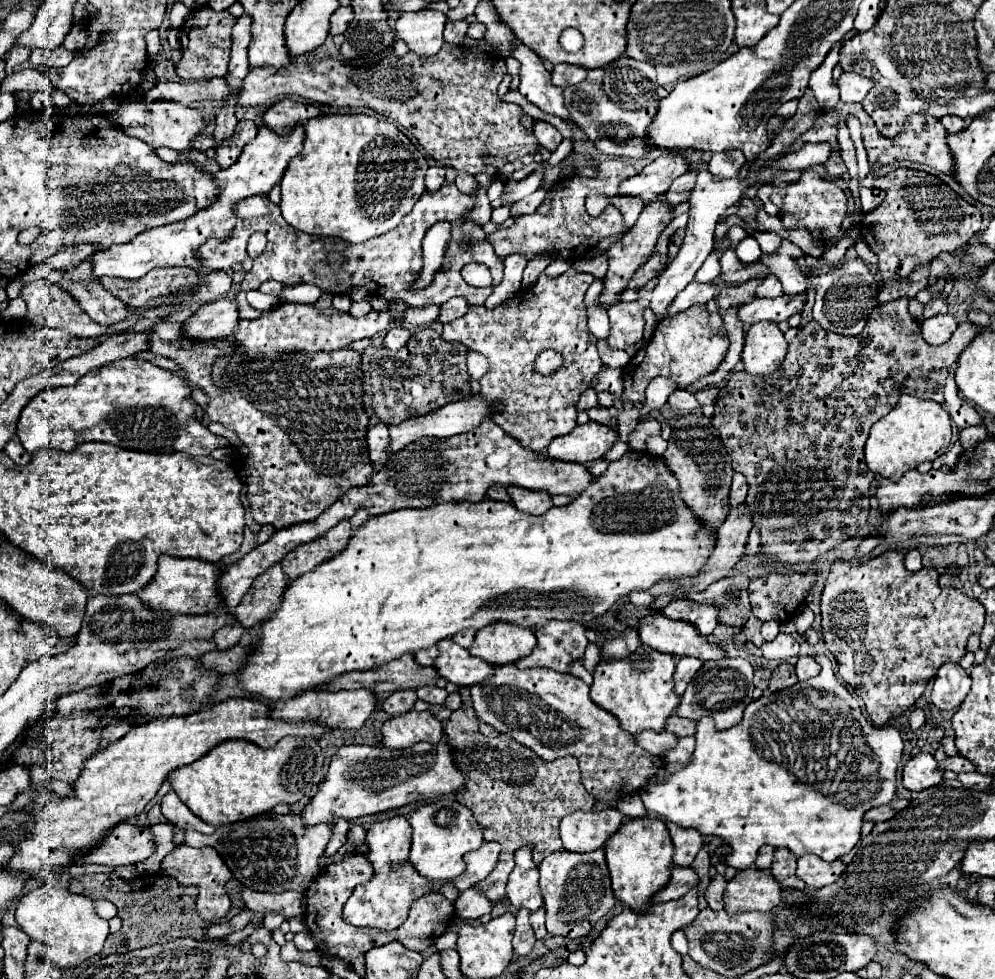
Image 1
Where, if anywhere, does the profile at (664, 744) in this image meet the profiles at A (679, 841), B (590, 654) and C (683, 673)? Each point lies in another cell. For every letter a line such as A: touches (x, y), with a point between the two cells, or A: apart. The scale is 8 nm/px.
A: apart
B: apart
C: apart

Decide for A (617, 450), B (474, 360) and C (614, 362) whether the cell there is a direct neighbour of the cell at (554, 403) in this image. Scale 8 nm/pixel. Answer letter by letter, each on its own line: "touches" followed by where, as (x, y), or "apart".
A: apart
B: touches (484, 357)
C: touches (598, 354)

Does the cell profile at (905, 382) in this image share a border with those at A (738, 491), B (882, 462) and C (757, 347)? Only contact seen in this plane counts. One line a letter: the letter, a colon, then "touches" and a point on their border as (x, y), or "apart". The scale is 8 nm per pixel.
A: touches (746, 483)
B: touches (887, 414)
C: touches (770, 372)

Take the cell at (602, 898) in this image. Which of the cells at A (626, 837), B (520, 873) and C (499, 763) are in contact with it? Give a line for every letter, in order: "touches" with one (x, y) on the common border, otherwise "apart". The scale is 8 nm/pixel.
A: touches (609, 874)
B: touches (538, 884)
C: touches (549, 854)

